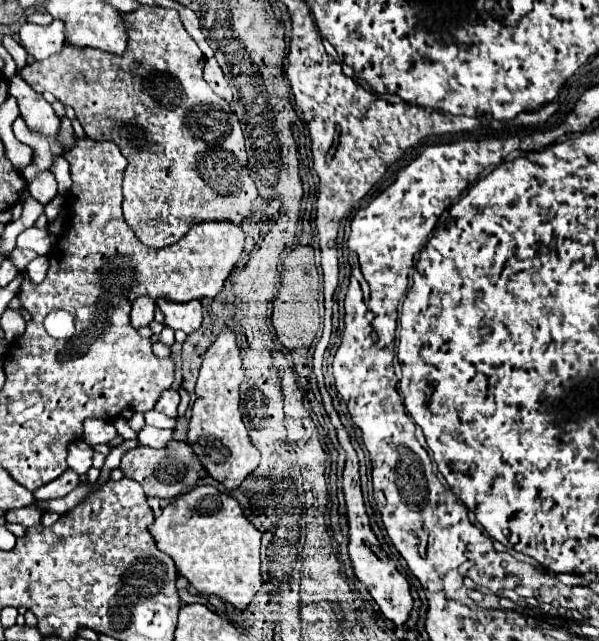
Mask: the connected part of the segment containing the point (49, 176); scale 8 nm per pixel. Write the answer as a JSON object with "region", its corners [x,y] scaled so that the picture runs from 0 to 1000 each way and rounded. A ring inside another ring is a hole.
{"region":[[[78,262],[65,268],[52,284],[48,284],[48,300],[58,312],[68,318],[78,318],[92,303],[95,303],[95,281],[88,278],[88,268]]]}

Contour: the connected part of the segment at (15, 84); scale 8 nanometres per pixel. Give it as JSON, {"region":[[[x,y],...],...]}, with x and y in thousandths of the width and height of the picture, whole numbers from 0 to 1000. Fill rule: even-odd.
{"region":[[[32,119],[15,125],[15,147],[28,153],[32,175],[55,206],[75,215],[82,212],[98,215],[98,197],[102,197],[98,184],[92,181],[85,162],[78,162],[78,156],[68,147],[55,144]]]}

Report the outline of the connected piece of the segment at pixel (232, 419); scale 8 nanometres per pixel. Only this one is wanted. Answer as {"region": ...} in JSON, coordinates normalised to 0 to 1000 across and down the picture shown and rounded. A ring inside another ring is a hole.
{"region":[[[376,509],[362,530],[339,552],[332,593],[326,599],[326,627],[316,652],[312,693],[342,727],[349,743],[382,764],[396,761],[432,724],[432,702],[419,693],[399,643],[399,602],[406,593],[409,574],[402,562],[399,524],[389,518],[389,512]]]}

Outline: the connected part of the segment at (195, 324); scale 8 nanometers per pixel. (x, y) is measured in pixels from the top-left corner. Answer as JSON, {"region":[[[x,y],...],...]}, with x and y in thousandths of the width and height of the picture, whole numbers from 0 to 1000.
{"region":[[[265,465],[262,477],[275,490],[275,509],[282,509],[289,515],[306,515],[309,521],[319,521],[336,509],[336,474],[332,474],[332,468],[292,474],[292,471]]]}

